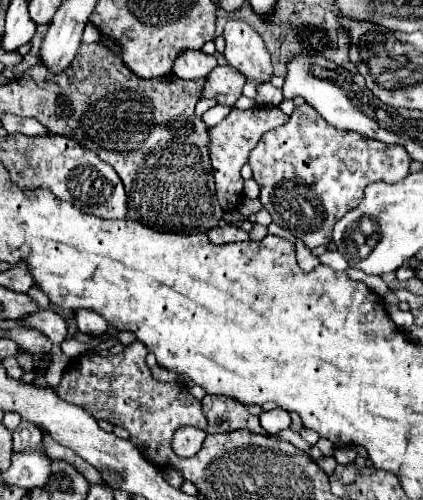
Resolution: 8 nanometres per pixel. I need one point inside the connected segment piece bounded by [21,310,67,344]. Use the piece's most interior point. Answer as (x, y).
(50, 323)

